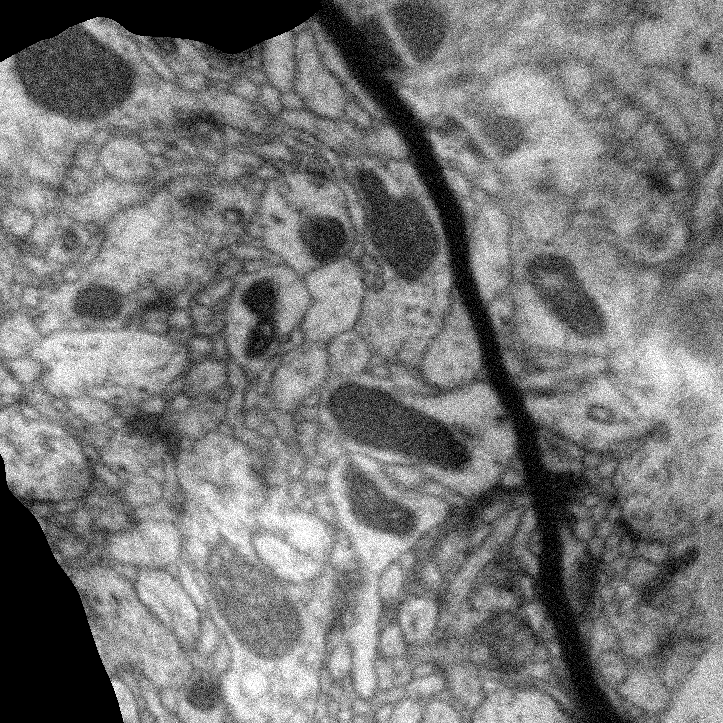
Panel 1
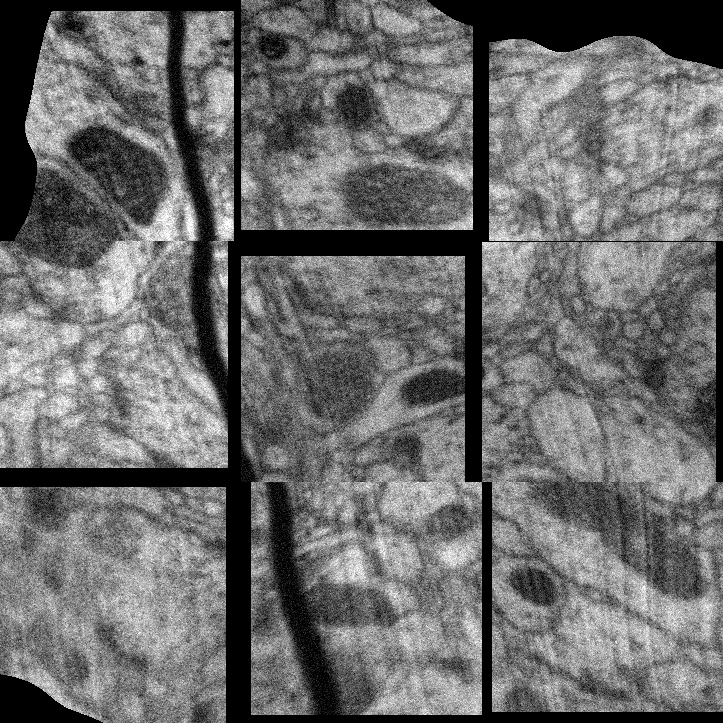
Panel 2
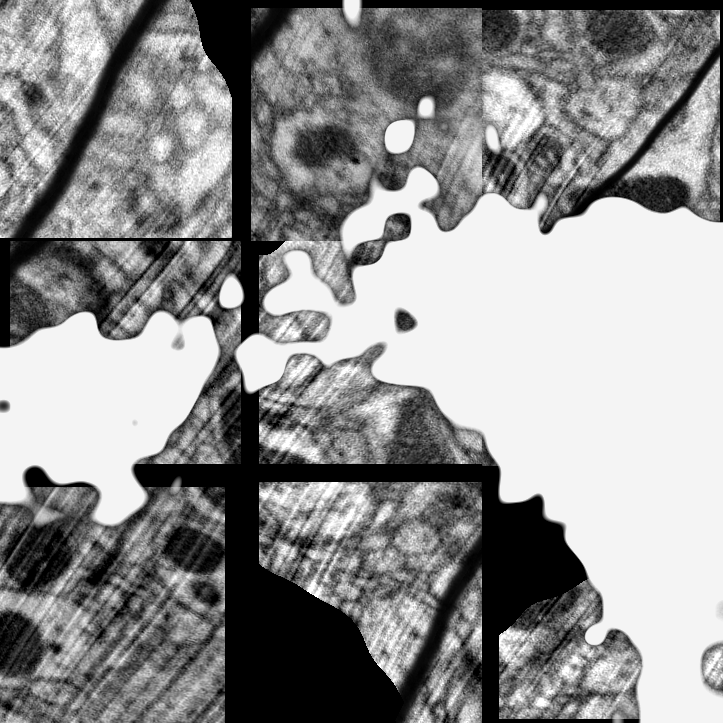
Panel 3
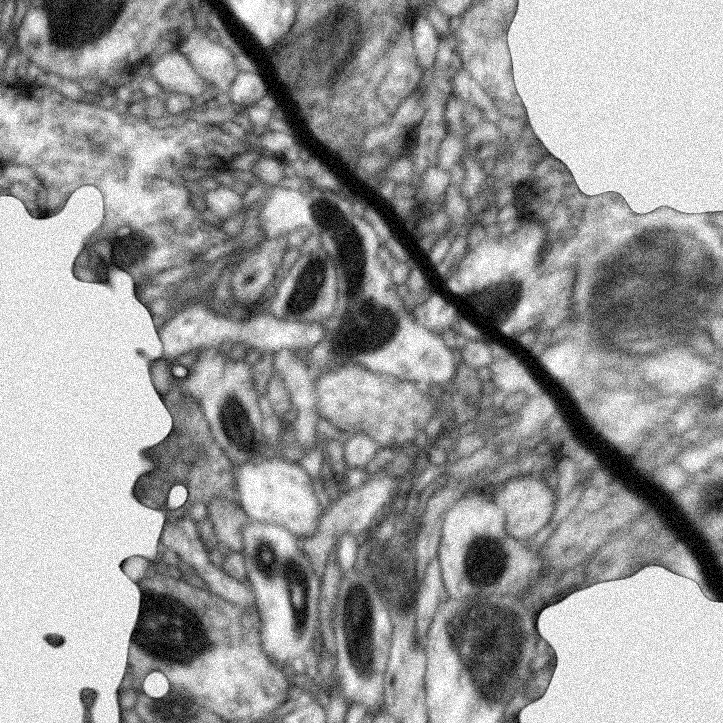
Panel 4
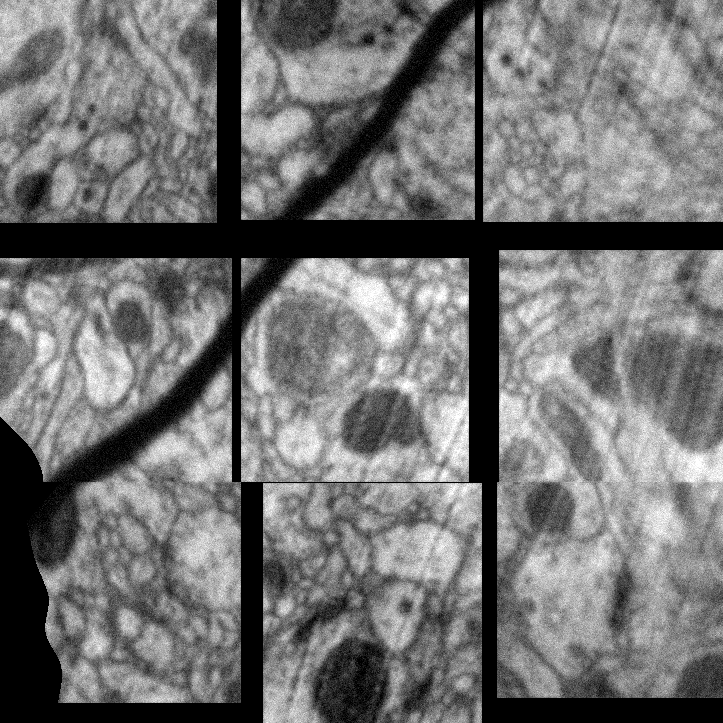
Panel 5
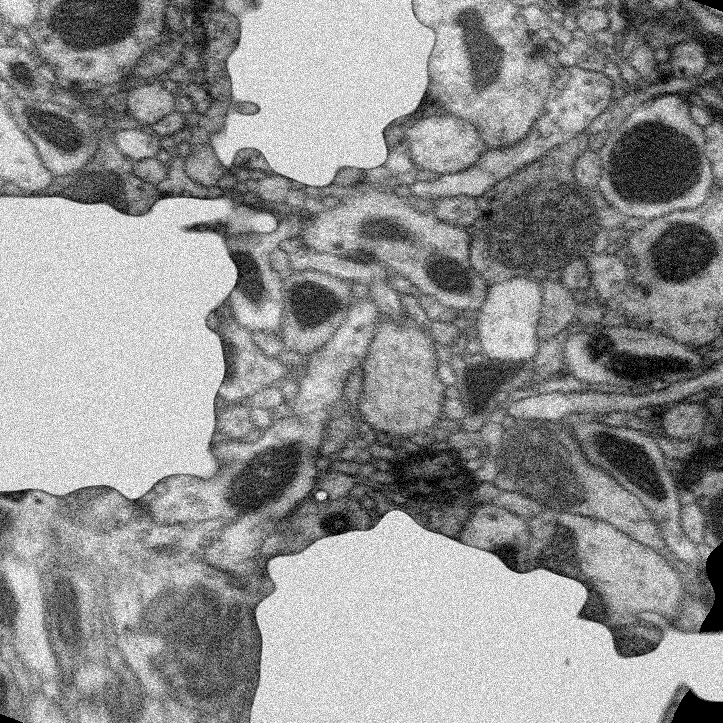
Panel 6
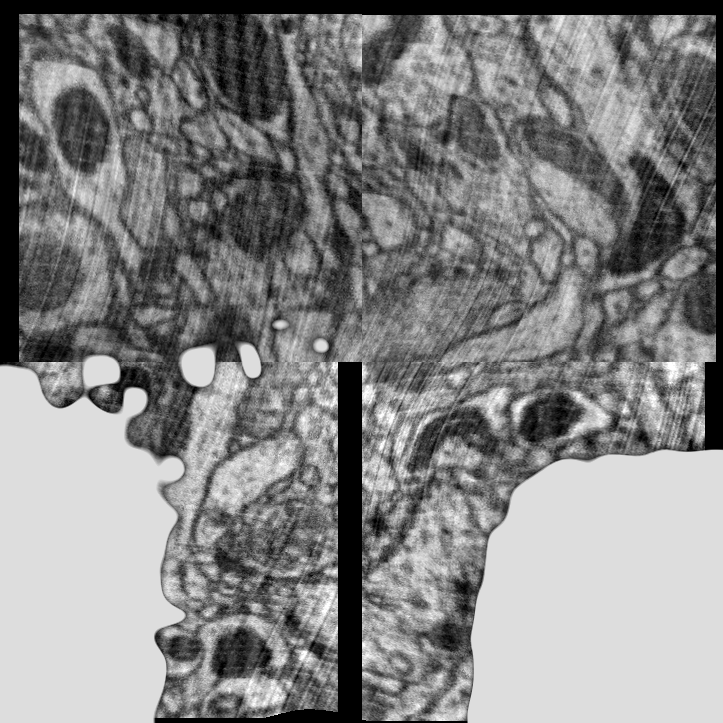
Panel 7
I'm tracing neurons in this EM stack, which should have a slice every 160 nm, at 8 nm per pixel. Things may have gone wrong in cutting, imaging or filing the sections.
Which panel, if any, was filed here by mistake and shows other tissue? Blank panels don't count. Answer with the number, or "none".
7

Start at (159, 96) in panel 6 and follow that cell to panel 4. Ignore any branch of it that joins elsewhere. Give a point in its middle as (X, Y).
(170, 71)

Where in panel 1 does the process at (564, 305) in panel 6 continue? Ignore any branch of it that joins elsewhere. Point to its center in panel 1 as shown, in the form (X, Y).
(205, 375)

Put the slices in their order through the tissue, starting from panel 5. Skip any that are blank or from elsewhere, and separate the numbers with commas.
5, 2, 1, 3, 4, 6

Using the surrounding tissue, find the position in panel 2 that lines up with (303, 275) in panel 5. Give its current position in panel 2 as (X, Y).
(280, 382)

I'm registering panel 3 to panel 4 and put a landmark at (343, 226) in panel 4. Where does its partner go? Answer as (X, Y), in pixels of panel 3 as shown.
(196, 275)

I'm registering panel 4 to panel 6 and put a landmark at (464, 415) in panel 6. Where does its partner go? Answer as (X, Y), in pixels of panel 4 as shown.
(353, 465)

